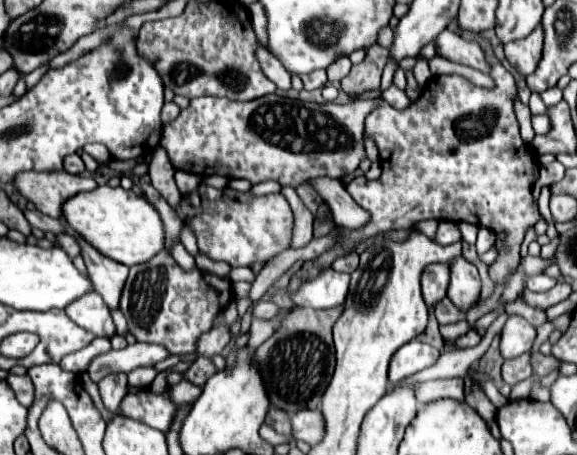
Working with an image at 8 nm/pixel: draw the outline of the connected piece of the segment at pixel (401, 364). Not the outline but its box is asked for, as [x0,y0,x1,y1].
[389,339,439,383]

